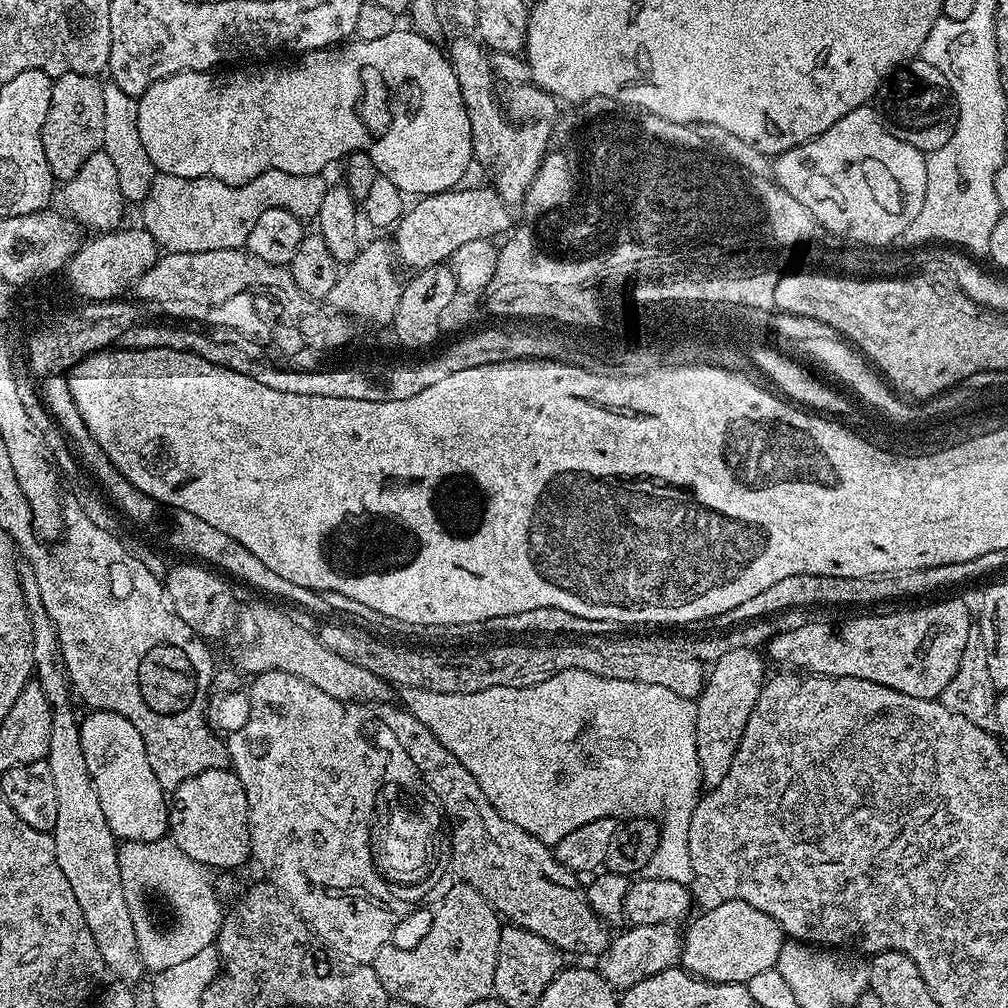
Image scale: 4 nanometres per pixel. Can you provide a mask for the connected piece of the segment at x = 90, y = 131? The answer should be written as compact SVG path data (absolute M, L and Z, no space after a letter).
M67 72L61 76L55 77L52 81L52 93L50 94L50 110L46 110L46 122L42 126L42 146L46 150L46 162L50 162L50 170L53 177L57 181L67 182L74 178L76 174L82 169L82 164L86 162L88 158L96 151L103 149L104 146L104 123L106 122L106 114L102 107L102 90L104 84L99 81L96 76L87 76L86 74L74 74L73 72Z

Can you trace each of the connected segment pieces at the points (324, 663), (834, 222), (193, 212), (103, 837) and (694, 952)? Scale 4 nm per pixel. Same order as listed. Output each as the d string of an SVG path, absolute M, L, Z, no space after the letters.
M256 604L253 608L246 607L238 621L240 649L236 652L239 671L247 674L261 672L289 672L330 694L330 698L353 702L362 700L366 704L379 705L389 703L394 696L393 685L387 680L378 678L371 670L365 670L354 662L346 662L342 654L334 654L330 646L320 640L315 631L311 632L304 624L291 620L284 612L271 608L268 604Z
M875 107L850 110L850 114L838 118L830 130L822 130L822 134L805 144L805 148L798 149L798 154L784 156L783 162L776 164L776 175L772 179L820 223L825 233L841 236L842 241L852 246L881 250L907 233L914 218L918 218L918 210L922 210L926 156L887 132Z
M270 170L266 174L258 174L245 184L227 184L221 180L206 178L178 178L174 174L157 174L146 198L142 201L144 220L142 226L156 239L157 245L165 253L169 252L213 252L214 250L230 250L244 248L250 238L250 230L254 230L254 222L266 210L285 208L290 210L302 222L319 217L322 198L329 185L316 176L299 176L286 174L282 170Z
M24 562L19 565L18 571L34 634L34 678L52 704L47 761L54 778L54 794L58 797L58 822L54 822L51 831L56 843L58 866L62 866L62 874L66 874L66 882L70 882L70 890L74 890L78 906L82 906L86 926L90 926L90 934L94 934L94 942L98 942L98 954L102 954L105 969L109 973L112 971L117 981L132 982L128 980L136 980L140 975L145 975L146 969L140 957L132 921L133 905L128 903L120 877L118 841L110 826L106 826L106 814L102 814L98 790L94 790L90 770L86 770L80 720L72 713L74 693L68 683L68 671L64 669L56 627L50 614L46 614L46 606L42 606L42 594L38 594L34 570Z
M720 900L709 912L695 916L682 932L679 967L685 972L715 984L747 985L754 974L776 966L786 937L770 914L762 914L762 910L754 910L741 900Z

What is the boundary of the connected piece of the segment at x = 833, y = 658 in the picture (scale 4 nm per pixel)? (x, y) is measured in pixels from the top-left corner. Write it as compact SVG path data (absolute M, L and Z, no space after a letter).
M944 600L941 604L924 604L921 608L908 608L905 612L888 612L885 616L856 616L848 620L835 632L828 624L800 624L793 632L780 632L768 644L767 659L777 660L780 666L791 666L796 670L803 670L808 674L818 676L853 676L854 678L866 678L870 682L878 682L882 686L890 686L890 690L898 690L902 694L910 694L910 698L926 698L935 700L946 689L950 678L958 670L958 662L962 662L962 650L966 650L966 638L970 638L970 630L974 627L974 616L968 613L968 608L960 600Z

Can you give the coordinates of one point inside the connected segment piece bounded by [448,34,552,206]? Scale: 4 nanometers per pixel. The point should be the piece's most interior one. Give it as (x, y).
(510, 152)

